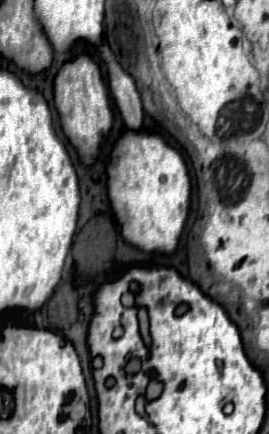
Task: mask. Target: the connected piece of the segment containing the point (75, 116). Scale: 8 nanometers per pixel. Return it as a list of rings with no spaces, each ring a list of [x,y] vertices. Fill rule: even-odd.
[[[82,53],[60,67],[54,77],[54,107],[60,115],[60,125],[68,141],[76,147],[84,163],[92,163],[100,151],[102,139],[112,127],[112,111],[102,71],[90,55]]]

